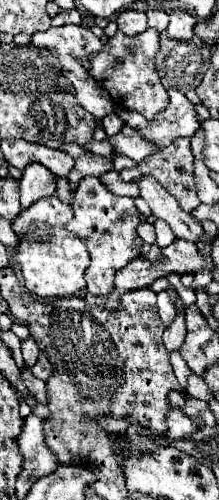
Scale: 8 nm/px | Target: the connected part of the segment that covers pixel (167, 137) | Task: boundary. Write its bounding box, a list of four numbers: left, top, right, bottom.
[115,88,200,146]

